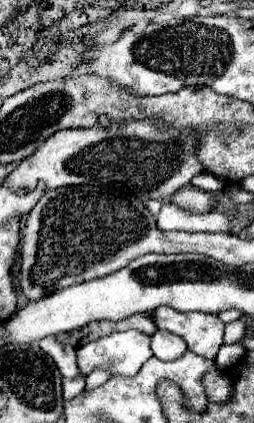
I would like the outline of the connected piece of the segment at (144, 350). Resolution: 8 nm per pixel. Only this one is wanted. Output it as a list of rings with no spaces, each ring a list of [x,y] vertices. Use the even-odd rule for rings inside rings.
[[[139,330],[115,332],[113,336],[105,336],[105,338],[89,342],[85,346],[79,346],[77,348],[77,364],[85,376],[89,372],[93,372],[95,368],[109,370],[111,376],[135,376],[141,370],[141,366],[145,364],[145,360],[153,356],[149,342],[151,342],[151,338],[147,334],[141,334]]]

